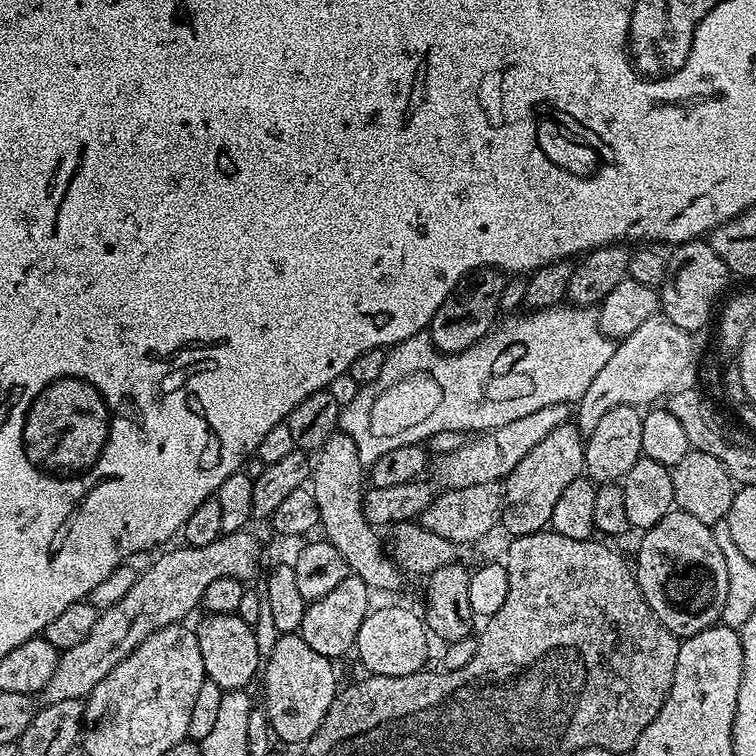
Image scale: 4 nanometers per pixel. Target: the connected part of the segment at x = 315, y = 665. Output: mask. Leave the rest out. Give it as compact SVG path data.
M280 634L275 637L276 645L267 649L266 659L262 664L262 680L264 676L264 701L262 707L268 714L272 735L284 744L303 746L308 739L322 726L322 718L326 718L326 710L330 710L330 702L334 702L338 691L336 672L333 661L322 654L314 654L306 642L302 642L299 634Z

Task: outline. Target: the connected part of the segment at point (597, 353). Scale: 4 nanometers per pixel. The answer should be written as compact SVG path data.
M561 302L553 305L552 308L528 310L523 314L509 315L507 318L504 318L504 321L502 320L495 325L494 330L490 331L487 336L482 337L476 344L458 353L446 354L440 352L439 349L433 347L432 340L428 334L411 336L400 344L392 345L390 351L384 357L384 365L378 374L378 378L374 378L374 382L357 387L355 389L356 393L352 396L352 401L349 404L345 403L340 409L339 427L352 436L364 466L371 466L375 460L382 458L382 454L386 454L386 450L394 450L394 446L398 446L402 442L427 442L431 435L437 434L437 432L442 430L479 434L490 428L506 426L506 422L515 422L516 419L523 418L526 414L534 414L534 410L542 410L542 406L554 406L555 404L575 405L576 401L582 398L582 394L586 394L586 389L590 386L590 382L594 382L594 377L598 375L598 370L602 370L602 366L606 366L606 362L610 362L610 354L614 344L611 339L604 336L599 328L599 318L595 307L581 308L579 306L569 306L567 303Z

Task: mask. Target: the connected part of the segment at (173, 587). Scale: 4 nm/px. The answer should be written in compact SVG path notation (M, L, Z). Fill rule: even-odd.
M251 531L225 532L210 546L201 548L169 547L161 551L156 561L145 572L136 577L134 586L126 593L122 602L103 609L94 622L94 630L78 646L70 646L59 653L57 668L53 677L46 682L42 696L47 703L63 700L84 700L92 693L94 686L118 666L154 630L162 630L171 624L187 621L192 611L200 608L202 594L210 582L218 578L251 581L260 564L260 544L251 536Z

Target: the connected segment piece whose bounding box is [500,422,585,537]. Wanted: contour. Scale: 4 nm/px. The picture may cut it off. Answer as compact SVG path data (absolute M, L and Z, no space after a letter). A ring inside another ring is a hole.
M569 422L550 430L518 466L503 481L505 507L500 512L500 524L508 531L509 537L525 536L535 532L543 532L552 523L554 505L562 490L570 486L584 471L584 441L580 429L575 423Z

